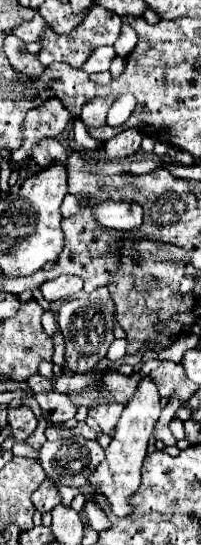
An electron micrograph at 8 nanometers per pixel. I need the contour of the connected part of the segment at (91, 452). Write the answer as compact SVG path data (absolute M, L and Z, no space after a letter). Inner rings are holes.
M75 437L47 441L39 451L39 459L49 481L79 489L105 459L105 451L97 441Z

